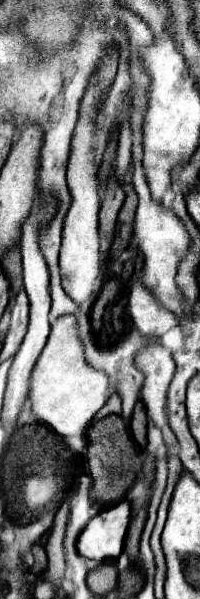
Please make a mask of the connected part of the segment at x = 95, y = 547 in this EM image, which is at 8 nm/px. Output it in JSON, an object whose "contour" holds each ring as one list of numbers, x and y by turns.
{"contour":[[127,499,95,515,77,541,79,553,95,561,117,559,123,549,129,517,131,503]]}

